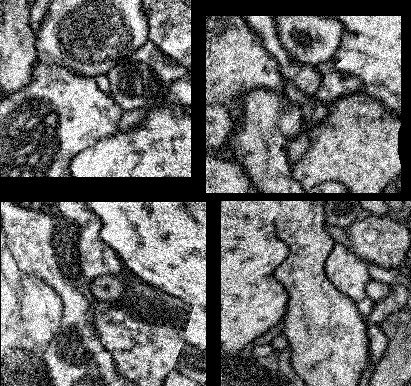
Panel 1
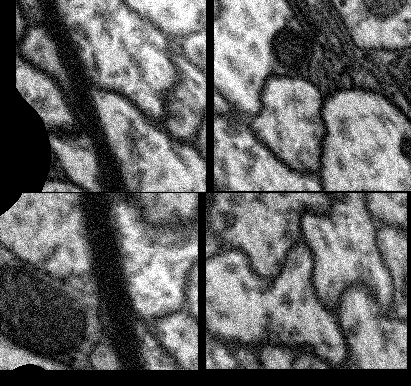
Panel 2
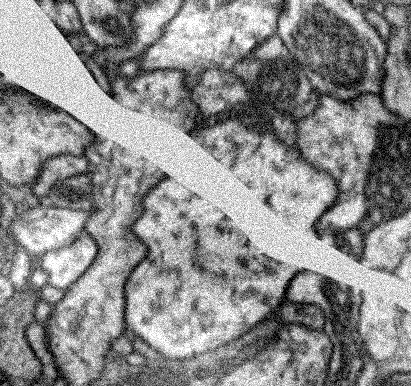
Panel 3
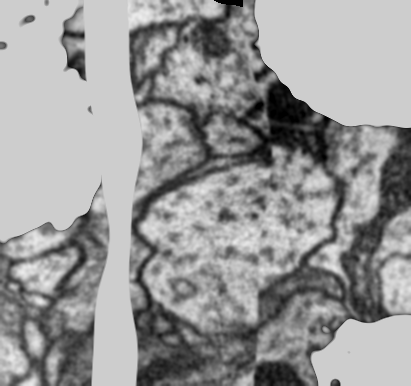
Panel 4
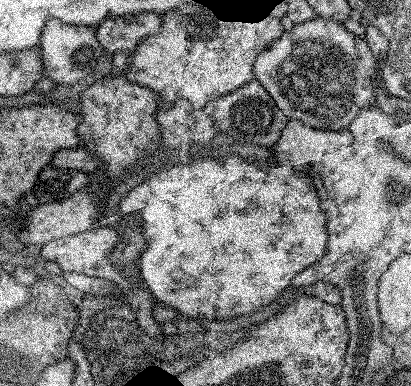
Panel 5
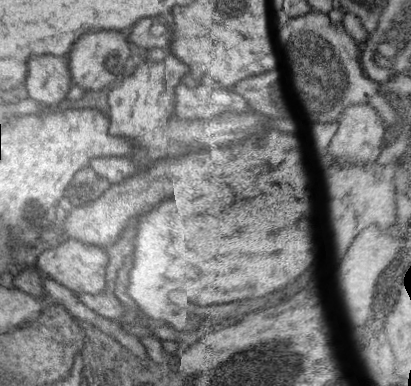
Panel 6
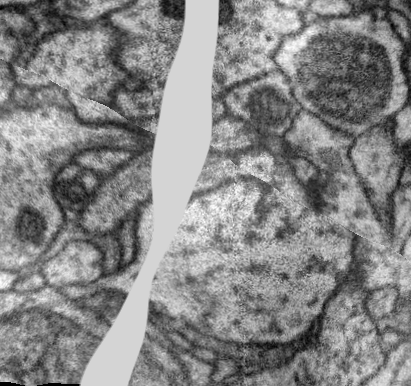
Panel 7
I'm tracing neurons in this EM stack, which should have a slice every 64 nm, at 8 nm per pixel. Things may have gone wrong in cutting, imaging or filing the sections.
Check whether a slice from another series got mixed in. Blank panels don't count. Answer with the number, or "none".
2

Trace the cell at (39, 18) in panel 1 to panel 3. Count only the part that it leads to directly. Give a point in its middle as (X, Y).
(380, 25)

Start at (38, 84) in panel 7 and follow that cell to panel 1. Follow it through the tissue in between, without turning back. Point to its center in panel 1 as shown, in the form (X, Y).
(312, 41)

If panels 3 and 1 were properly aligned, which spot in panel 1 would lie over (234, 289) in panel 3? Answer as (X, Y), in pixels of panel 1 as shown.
(182, 262)

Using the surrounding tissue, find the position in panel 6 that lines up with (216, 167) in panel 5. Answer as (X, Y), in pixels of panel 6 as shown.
(256, 143)

